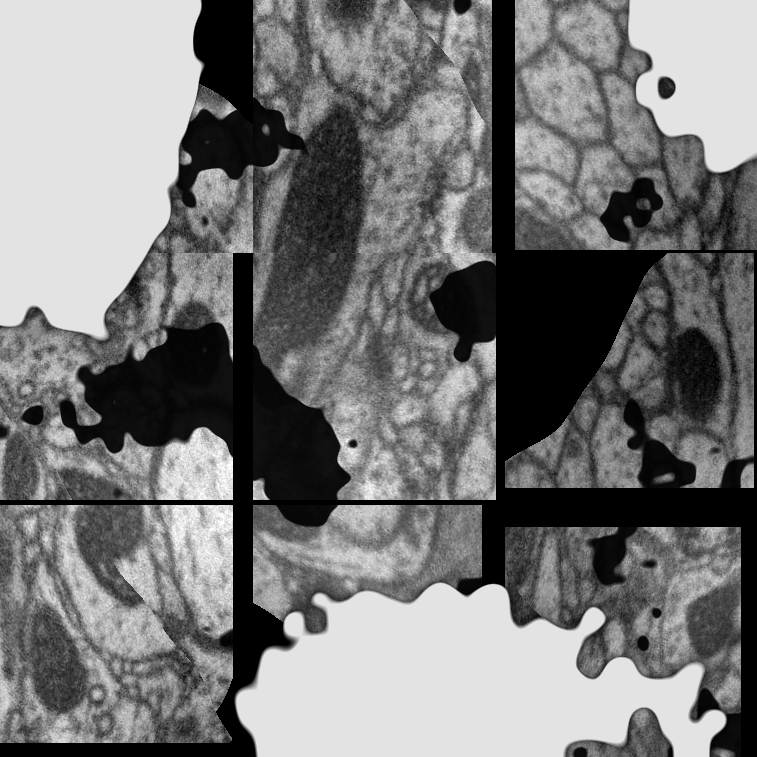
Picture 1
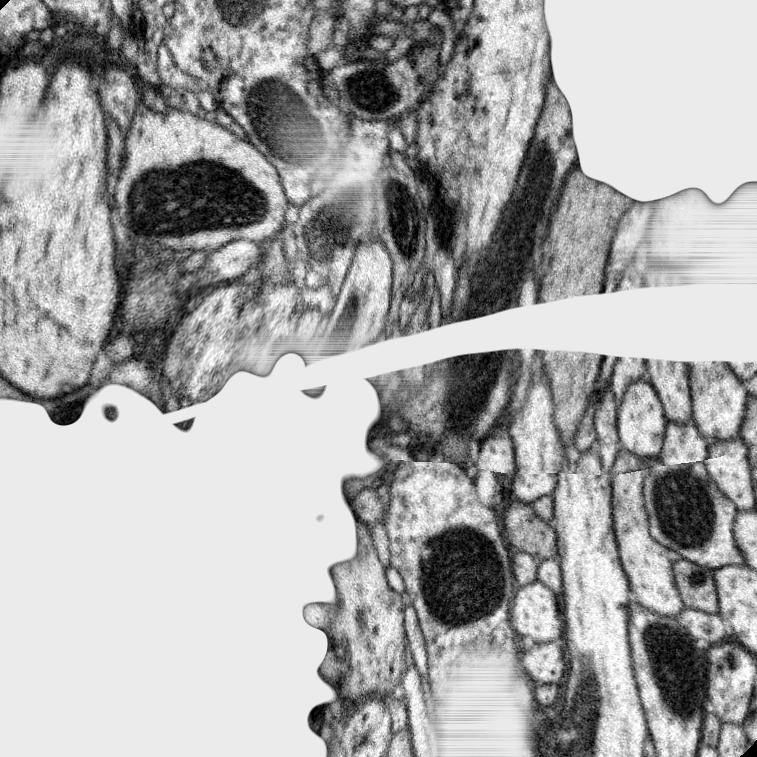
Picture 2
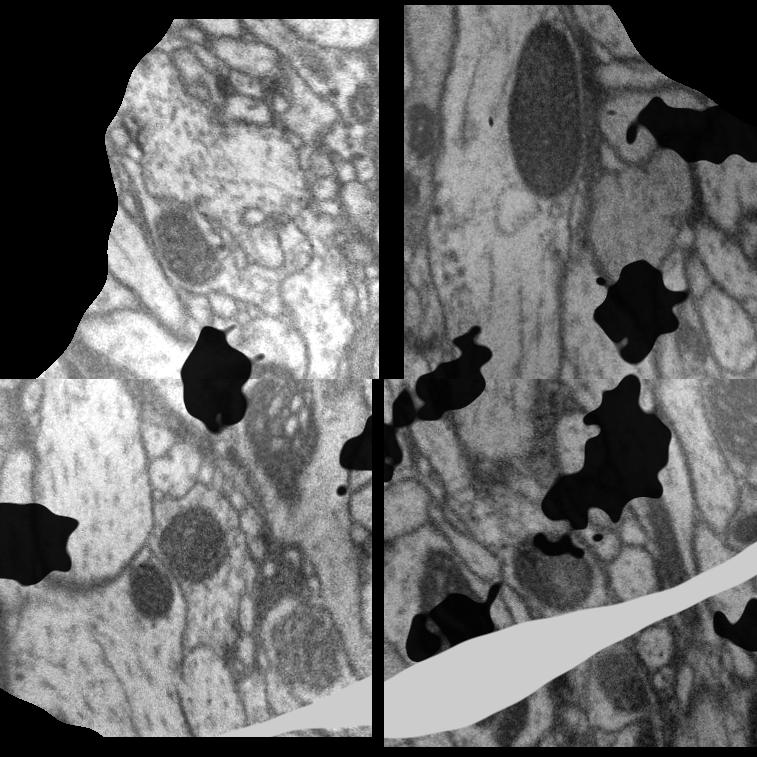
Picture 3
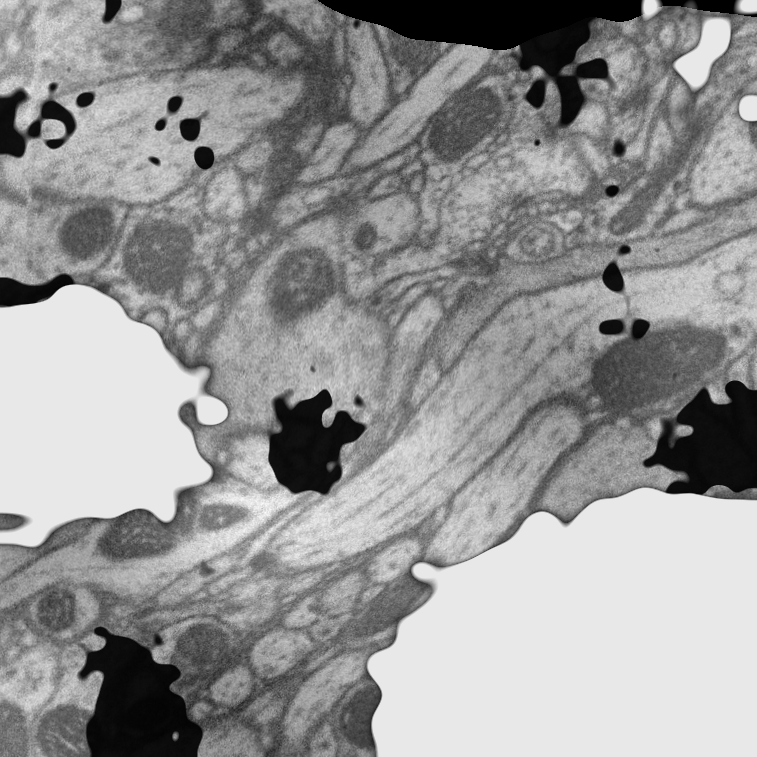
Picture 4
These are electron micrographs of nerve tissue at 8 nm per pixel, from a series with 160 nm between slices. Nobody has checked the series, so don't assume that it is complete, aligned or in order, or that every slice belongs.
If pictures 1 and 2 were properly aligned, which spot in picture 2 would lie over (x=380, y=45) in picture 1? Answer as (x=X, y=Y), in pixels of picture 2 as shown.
(x=425, y=537)

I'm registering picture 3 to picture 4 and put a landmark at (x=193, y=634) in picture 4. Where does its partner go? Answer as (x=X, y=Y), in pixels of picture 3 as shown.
(x=592, y=669)

